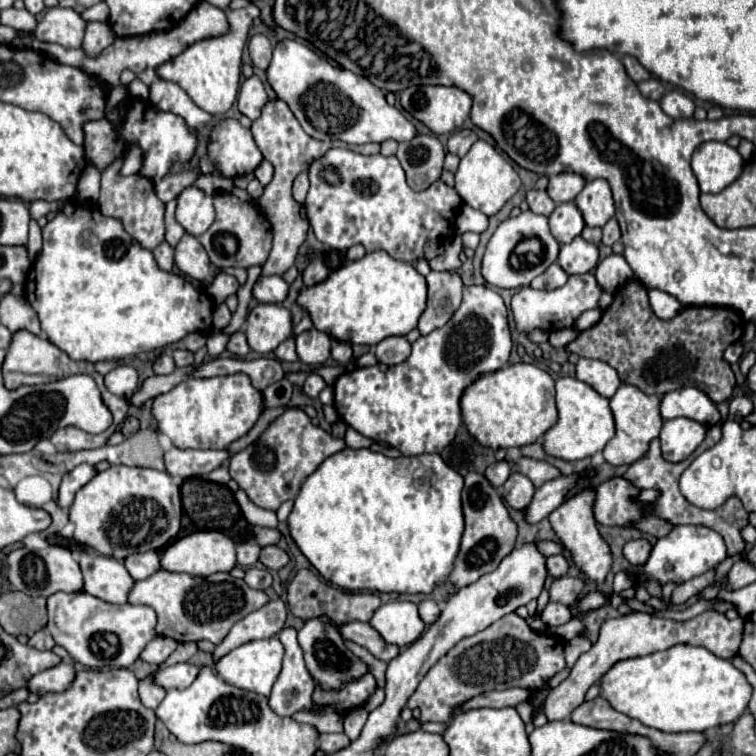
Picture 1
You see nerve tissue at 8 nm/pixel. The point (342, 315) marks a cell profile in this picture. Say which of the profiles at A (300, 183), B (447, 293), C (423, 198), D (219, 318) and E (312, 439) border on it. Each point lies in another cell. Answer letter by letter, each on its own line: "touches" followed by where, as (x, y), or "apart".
A: apart
B: touches (425, 302)
C: touches (390, 256)
D: apart
E: apart

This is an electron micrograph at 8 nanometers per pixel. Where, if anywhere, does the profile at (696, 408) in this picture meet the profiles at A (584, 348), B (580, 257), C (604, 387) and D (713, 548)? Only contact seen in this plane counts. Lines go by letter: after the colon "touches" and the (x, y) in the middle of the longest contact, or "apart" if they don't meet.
A: touches (691, 386)
B: apart
C: apart
D: apart

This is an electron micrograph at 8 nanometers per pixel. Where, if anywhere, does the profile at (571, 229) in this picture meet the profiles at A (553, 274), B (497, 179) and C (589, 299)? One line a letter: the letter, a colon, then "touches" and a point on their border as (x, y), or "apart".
A: apart
B: apart
C: apart

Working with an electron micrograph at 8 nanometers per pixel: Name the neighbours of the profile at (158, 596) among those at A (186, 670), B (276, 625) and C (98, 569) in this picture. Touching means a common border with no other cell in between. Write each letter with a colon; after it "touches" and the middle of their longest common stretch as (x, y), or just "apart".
A: apart
B: touches (239, 620)
C: touches (128, 591)

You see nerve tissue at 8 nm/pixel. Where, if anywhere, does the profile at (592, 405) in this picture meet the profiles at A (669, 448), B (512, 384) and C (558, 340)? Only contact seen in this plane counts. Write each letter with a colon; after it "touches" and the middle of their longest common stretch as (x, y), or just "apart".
A: apart
B: touches (556, 410)
C: apart

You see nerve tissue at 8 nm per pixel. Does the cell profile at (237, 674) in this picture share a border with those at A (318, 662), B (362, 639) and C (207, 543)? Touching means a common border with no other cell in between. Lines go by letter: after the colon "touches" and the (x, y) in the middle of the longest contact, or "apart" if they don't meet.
A: apart
B: apart
C: apart

